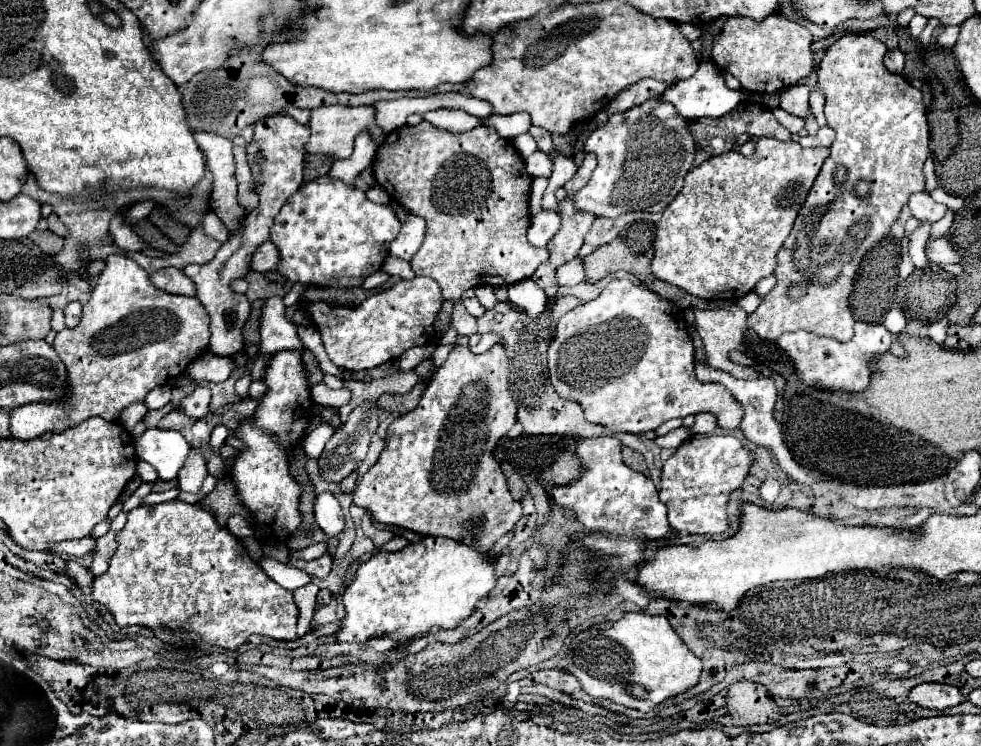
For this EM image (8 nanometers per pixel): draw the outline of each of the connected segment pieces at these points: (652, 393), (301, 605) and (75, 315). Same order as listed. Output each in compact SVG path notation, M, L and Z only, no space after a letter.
M614 280L606 286L606 290L592 302L588 304L582 304L582 306L576 306L574 310L566 312L558 326L556 326L556 334L550 342L550 348L547 350L547 362L550 381L552 377L552 386L556 388L556 392L564 398L564 400L572 400L572 402L578 402L584 410L584 416L589 423L598 424L604 427L606 433L615 434L616 432L630 432L630 434L644 434L646 430L656 430L660 424L664 424L666 420L670 418L684 418L688 414L700 414L700 412L712 412L718 416L718 424L722 428L738 428L740 420L742 420L742 406L728 394L726 388L722 386L714 386L714 384L702 384L696 380L694 376L694 348L692 348L692 340L688 336L688 330L686 330L686 320L682 316L680 320L680 308L664 298L660 298L658 294L642 288L642 286L636 286L632 284L630 280Z
M306 584L306 586L294 590L294 600L300 610L300 618L297 622L297 637L299 638L310 630L314 610L316 610L316 594L318 594L318 586L314 586L314 584Z
M70 302L70 304L64 308L66 326L68 326L68 328L74 328L74 326L80 322L80 312L82 312L82 304L80 304L80 302Z

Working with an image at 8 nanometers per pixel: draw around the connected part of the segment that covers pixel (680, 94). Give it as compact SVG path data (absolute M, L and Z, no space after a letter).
M706 60L706 62L700 62L700 66L698 66L698 70L696 70L694 76L686 78L686 80L680 80L676 86L672 86L670 90L666 90L664 96L662 96L662 100L668 102L668 104L672 104L676 108L678 116L694 120L694 118L702 118L702 116L712 116L712 118L724 116L724 114L732 112L744 100L744 96L748 96L748 94L750 92L746 92L744 88L740 88L740 90L726 88L722 70L716 68L712 62Z

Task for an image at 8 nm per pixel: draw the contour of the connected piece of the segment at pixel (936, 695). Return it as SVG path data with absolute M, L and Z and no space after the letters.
M918 684L916 688L912 688L910 696L908 696L914 704L922 706L922 708L936 708L936 710L944 710L950 706L960 704L962 700L962 692L956 686L950 684Z

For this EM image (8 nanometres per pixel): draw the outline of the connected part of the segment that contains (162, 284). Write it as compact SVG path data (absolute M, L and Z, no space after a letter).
M162 268L150 274L150 282L162 292L194 296L194 283L182 270L177 268Z

